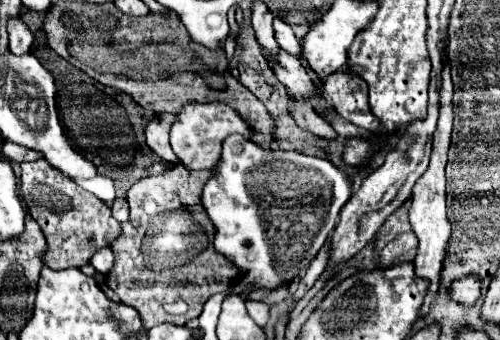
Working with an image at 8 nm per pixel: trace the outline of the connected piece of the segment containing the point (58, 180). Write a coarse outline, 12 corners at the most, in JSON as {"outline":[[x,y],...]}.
{"outline":[[45,159],[21,195],[51,269],[85,267],[121,235],[111,207]]}

